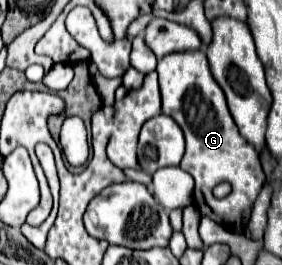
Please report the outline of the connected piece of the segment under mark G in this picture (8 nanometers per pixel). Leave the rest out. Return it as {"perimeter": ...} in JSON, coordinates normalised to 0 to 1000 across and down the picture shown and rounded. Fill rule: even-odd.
{"perimeter":[[[727,189],[670,204],[599,204],[557,242],[578,423],[606,438],[649,491],[663,566],[642,604],[642,634],[691,672],[691,777],[720,815],[741,815],[777,853],[848,868],[862,808],[897,785],[933,694],[940,657],[918,611],[918,574],[890,536],[855,521],[840,468],[805,408],[798,355],[755,302]],[[784,687],[819,694],[819,732],[791,755],[755,740],[755,709]]]}

